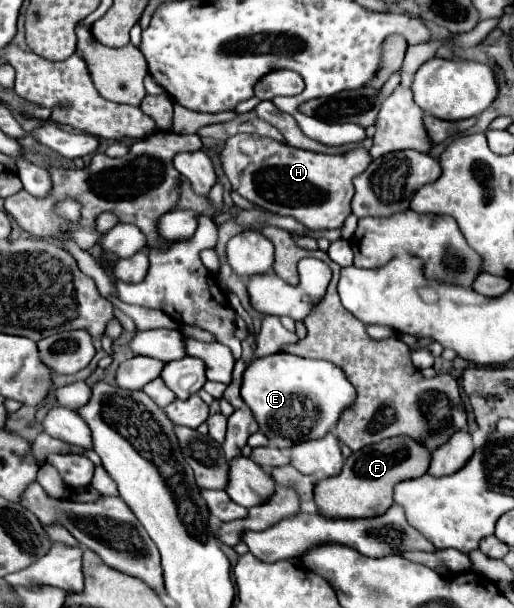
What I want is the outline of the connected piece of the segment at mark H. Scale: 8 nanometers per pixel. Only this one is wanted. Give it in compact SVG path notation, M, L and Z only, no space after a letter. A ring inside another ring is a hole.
M236 134L226 140L220 152L224 174L230 178L232 188L252 204L270 210L280 216L292 216L306 224L344 224L354 196L352 180L362 174L372 156L366 148L354 148L342 156L316 154L300 150L284 142L266 142L268 138L258 134ZM264 140L264 142L258 142ZM258 144L258 146L256 146ZM268 152L276 152L268 156Z

